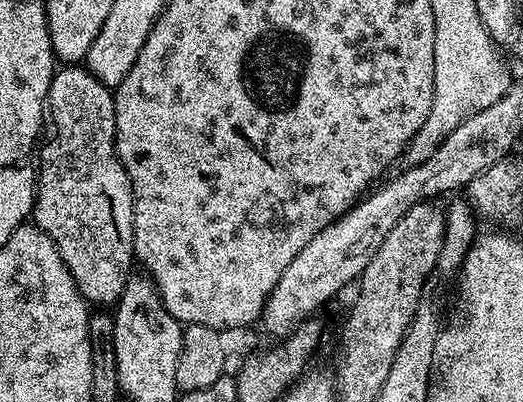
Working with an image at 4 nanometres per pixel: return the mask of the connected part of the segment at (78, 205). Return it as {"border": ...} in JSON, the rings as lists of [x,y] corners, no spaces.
{"border":[[[67,64],[56,69],[47,93],[47,104],[49,126],[55,129],[55,135],[42,143],[37,154],[33,222],[53,240],[84,302],[95,308],[111,308],[118,303],[121,292],[125,292],[135,257],[135,197],[129,176],[115,151],[115,95],[88,72],[86,65]]]}

